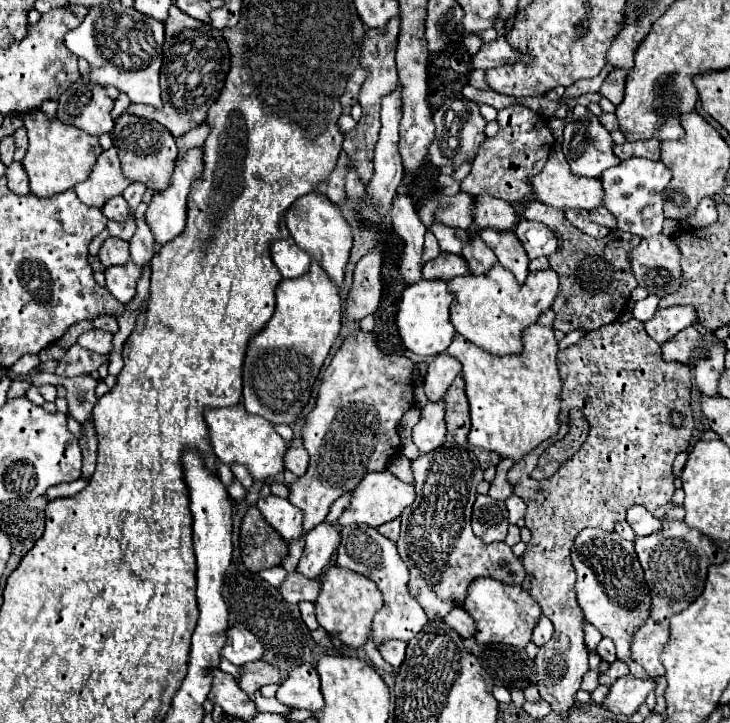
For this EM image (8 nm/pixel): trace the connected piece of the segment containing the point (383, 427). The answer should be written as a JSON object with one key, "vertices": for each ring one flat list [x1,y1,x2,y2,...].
{"vertices":[[358,329,342,343,340,351,324,371,316,405,306,415,302,425,302,441,310,455,308,471,298,477,298,481,292,471,282,473,284,483,290,485,288,501,292,501,292,505,304,513,302,531,306,533,306,547,296,567,296,573,302,577,318,579,340,543,340,527,322,523,330,511,330,505,340,495,352,491,366,473,384,471,390,457,398,453,400,421,414,403,412,369,414,363,410,359,388,357,378,349,372,333,362,333]]}

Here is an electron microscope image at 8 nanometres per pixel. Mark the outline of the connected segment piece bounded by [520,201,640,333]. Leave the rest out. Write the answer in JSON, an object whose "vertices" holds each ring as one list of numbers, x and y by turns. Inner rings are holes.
{"vertices":[[540,201,524,203,520,217,546,223,558,237,558,251,548,257,548,263,558,273,560,281,558,295,552,303,552,311,556,313,552,327,564,333,570,333,572,329,592,331,616,321,620,317,620,309,626,305,626,299,636,287,636,279,628,267,628,253,640,243,640,239,630,233,620,233,618,229,610,231,604,239,588,237,586,233,576,231,574,225,568,225,564,211,548,209]]}

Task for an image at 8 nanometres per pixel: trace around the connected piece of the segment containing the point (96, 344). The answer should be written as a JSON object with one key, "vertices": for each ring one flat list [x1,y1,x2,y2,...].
{"vertices":[[94,329,94,331,80,335,76,343,88,351,94,351,94,353,110,353,112,351,112,333]]}

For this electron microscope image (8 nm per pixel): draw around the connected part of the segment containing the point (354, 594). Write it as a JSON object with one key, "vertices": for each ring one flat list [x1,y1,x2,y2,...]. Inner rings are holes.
{"vertices":[[330,567,326,569,324,577,320,579,320,593,314,601,316,607,316,621,334,637,338,637,344,645,350,645,354,649,364,647,366,637,372,629,372,619,376,609,380,609,380,591,376,589,376,583,368,577,348,571,344,567]]}

